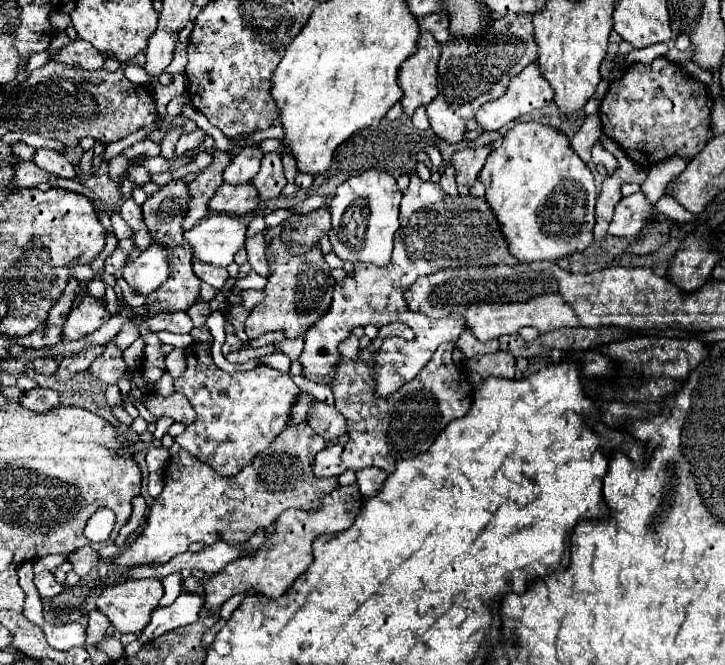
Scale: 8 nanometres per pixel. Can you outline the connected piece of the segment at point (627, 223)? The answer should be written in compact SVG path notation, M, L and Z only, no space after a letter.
M642 192L622 198L614 208L614 216L608 226L608 232L618 238L640 234L640 230L646 226L646 218L650 216L650 210L652 204L646 200Z

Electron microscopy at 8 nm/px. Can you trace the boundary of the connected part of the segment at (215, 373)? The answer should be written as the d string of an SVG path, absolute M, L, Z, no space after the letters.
M194 342L192 346L186 348L186 362L188 368L186 372L174 380L176 392L184 394L188 402L196 408L198 420L188 426L176 442L188 450L192 456L196 456L200 462L212 466L220 476L234 476L242 468L250 466L252 460L264 452L272 440L286 428L286 416L290 414L290 404L294 404L294 396L298 396L298 386L290 380L290 374L272 370L268 366L260 366L252 372L236 372L236 374L226 374L220 372L220 368L212 362L210 356L210 342Z

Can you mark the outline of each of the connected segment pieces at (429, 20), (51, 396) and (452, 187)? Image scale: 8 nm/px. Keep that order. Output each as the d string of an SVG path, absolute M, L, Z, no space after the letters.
M444 12L428 14L424 18L418 18L418 26L420 26L420 32L430 32L436 38L438 44L446 44L450 40L448 20L446 20Z
M34 388L30 392L26 392L26 396L20 400L20 404L24 408L36 410L36 412L48 412L50 408L56 408L60 404L58 392L48 390L48 388Z
M450 164L444 168L440 186L442 186L444 194L448 194L448 196L456 196L458 194L458 186L456 186L456 180L454 180L454 170L450 168Z

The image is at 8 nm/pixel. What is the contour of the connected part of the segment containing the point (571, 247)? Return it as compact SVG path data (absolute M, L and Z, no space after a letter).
M538 122L514 124L490 152L478 180L486 186L484 200L500 224L510 254L518 262L558 262L592 244L594 178L574 154L570 140L556 128Z

